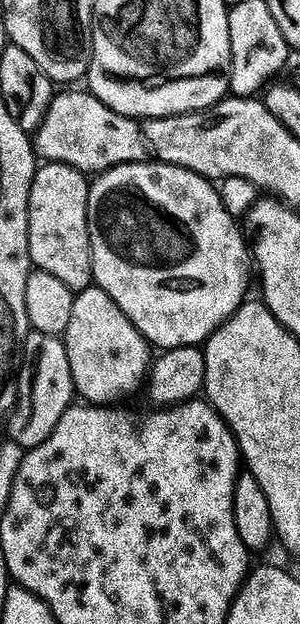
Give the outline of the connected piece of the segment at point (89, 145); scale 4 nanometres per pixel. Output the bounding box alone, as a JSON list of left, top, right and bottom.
[32,89,148,173]

